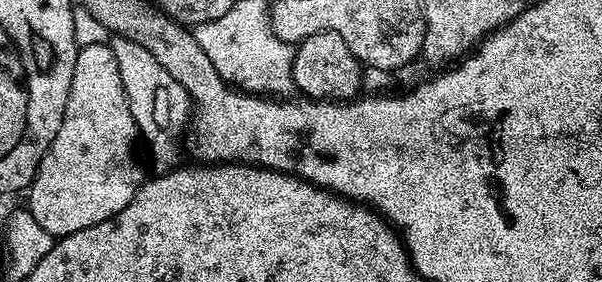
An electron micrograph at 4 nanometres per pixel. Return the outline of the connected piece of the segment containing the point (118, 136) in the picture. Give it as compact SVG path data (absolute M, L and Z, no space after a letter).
M83 44L76 55L76 71L72 71L72 87L68 91L60 131L56 131L56 139L52 139L28 190L28 210L44 231L50 232L55 239L67 237L76 231L84 231L84 227L96 227L96 223L112 221L116 214L128 207L128 203L132 203L144 180L142 169L134 158L134 137L136 139L132 111L129 110L120 70L109 44Z

